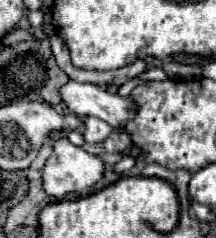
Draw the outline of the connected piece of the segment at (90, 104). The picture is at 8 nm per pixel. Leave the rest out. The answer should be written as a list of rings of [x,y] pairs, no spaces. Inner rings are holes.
[[[69,80],[61,88],[61,98],[77,116],[95,116],[113,128],[125,128],[137,112],[137,104],[129,96],[103,90],[95,84],[81,84]]]

